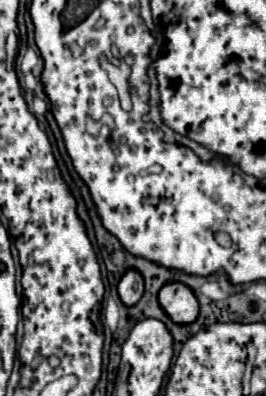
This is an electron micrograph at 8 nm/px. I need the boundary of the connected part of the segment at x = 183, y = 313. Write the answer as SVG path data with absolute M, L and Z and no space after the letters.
M180 282L166 284L158 294L158 302L176 324L192 324L198 318L198 300L192 290Z

